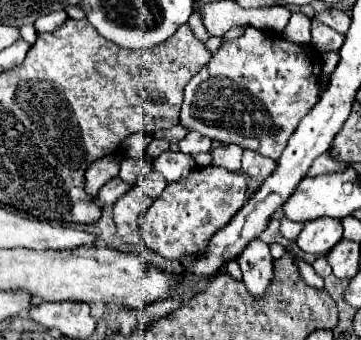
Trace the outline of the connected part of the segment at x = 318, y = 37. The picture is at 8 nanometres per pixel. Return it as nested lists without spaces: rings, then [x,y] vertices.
[[[313,20],[313,28],[311,28],[311,42],[323,52],[339,52],[339,48],[343,46],[343,36],[335,30],[331,30],[329,26],[321,24],[319,20]]]

